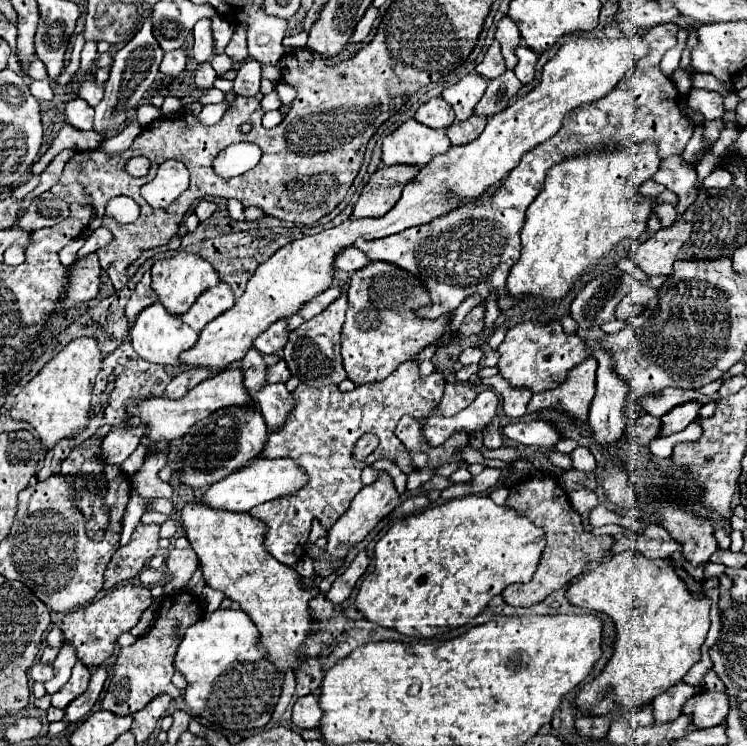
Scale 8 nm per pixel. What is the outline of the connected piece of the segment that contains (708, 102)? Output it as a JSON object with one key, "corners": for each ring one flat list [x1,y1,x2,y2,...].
{"corners":[[691,90,687,96,687,106,699,114,703,114,705,120,715,120,723,118,725,108,723,108,723,96,711,90]]}

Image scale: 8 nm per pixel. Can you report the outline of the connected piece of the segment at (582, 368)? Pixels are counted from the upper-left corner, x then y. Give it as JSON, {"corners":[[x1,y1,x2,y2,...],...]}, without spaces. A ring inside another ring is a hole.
{"corners":[[587,356,581,364,577,364,567,374,567,378,557,388,533,394,527,406,527,412,535,412,541,408,557,408,557,410,569,412,579,422,585,422,589,404,595,394,593,390,595,370,597,370,597,360,593,356]]}

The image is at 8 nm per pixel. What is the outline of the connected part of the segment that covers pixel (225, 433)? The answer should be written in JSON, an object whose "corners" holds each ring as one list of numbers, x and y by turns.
{"corners":[[255,404,249,406,227,406,219,408,213,414,209,414,205,420,199,420,183,438,179,444,179,450,175,454,173,470,181,484,189,488,207,488,215,480,221,480,229,470,239,470,255,458,267,438,267,424]]}

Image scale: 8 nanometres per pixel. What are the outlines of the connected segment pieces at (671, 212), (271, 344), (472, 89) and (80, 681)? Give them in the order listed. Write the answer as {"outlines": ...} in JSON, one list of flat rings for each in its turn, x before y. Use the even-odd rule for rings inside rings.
{"outlines":[[[659,204,655,208,655,214,661,218,663,226,669,226,669,224,673,224,673,220,677,220,677,212,671,204]],[[279,320,279,322,273,322,263,334,259,334,253,342,253,346,261,352,261,354,275,354,277,350,283,348,285,340,287,340,287,322,285,320]],[[471,72,463,80,459,80,455,86,443,90,441,96,453,106,457,120,467,120,475,104,481,100,485,88,487,88,487,78,483,78,477,72]],[[77,660,75,666,73,666,73,672,71,672,71,678,67,680,67,684,59,692,55,692,51,696,51,704,57,706,57,708,65,708,73,698,77,698,81,692,87,690,89,676,91,676,89,668,83,666,81,660]]]}

